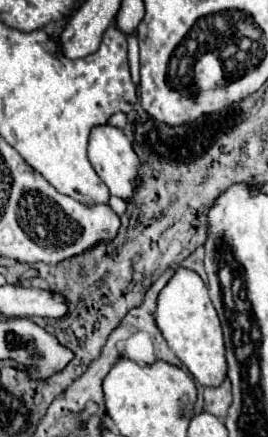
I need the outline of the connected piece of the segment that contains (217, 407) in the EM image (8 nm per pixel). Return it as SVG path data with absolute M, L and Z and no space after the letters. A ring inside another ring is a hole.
M225 379L225 383L221 387L207 387L205 389L205 411L209 411L211 415L225 419L227 411L231 407L231 383L229 379Z

